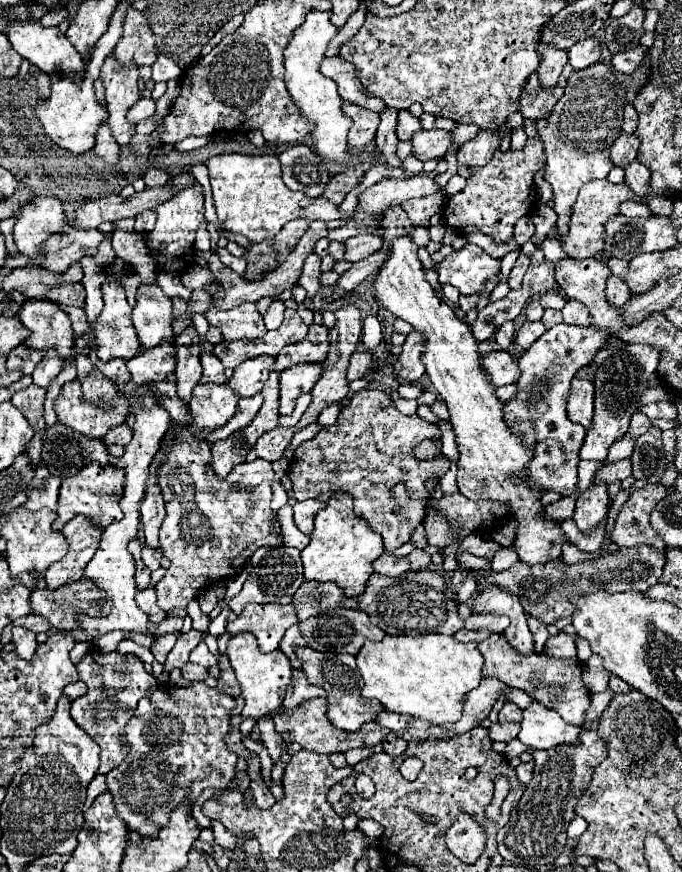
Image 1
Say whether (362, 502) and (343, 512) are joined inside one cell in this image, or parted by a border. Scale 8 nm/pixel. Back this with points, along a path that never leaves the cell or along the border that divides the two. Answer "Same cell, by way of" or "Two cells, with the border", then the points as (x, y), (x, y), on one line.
Two cells, with the border (326, 503), (335, 492), (350, 494), (353, 499), (354, 513), (359, 518), (365, 520), (371, 530), (381, 535), (386, 551)

